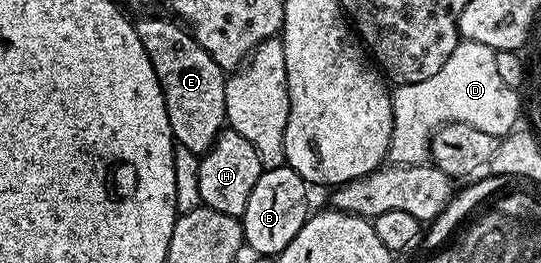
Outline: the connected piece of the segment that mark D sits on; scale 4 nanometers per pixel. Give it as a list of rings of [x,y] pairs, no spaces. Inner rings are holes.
[[[458,41],[455,52],[428,80],[419,80],[419,84],[398,86],[392,91],[393,131],[388,157],[399,166],[419,166],[429,158],[429,140],[434,130],[446,122],[462,122],[471,128],[479,128],[479,132],[487,132],[494,136],[504,136],[518,125],[517,117],[521,114],[521,102],[517,99],[518,91],[512,86],[503,84],[499,76],[499,68],[495,68],[495,51],[487,44]]]

